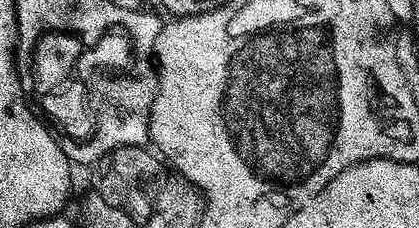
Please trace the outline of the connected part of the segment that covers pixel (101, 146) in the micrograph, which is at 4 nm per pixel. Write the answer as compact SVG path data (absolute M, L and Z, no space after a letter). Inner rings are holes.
M95 39L78 58L76 76L87 93L94 92L97 95L101 108L96 111L95 130L84 141L68 135L58 140L66 157L76 166L91 165L104 156L110 156L119 146L141 147L150 142L150 119L158 89L158 72L147 71L147 67L153 63L155 44L152 41L135 41L135 45L131 43L131 53L127 45L127 41L123 41L119 47L117 43L101 43ZM101 73L121 73L121 77L117 75L109 79Z

